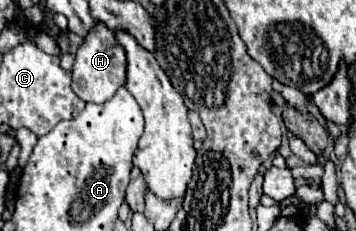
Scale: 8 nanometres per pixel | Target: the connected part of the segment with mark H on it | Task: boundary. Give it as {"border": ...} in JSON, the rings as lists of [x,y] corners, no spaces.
{"border":[[[97,21],[93,29],[89,29],[89,33],[83,37],[83,43],[75,53],[73,91],[87,103],[105,103],[115,95],[115,91],[121,85],[125,85],[125,77],[127,77],[125,49],[117,41],[115,33],[105,23]]]}

